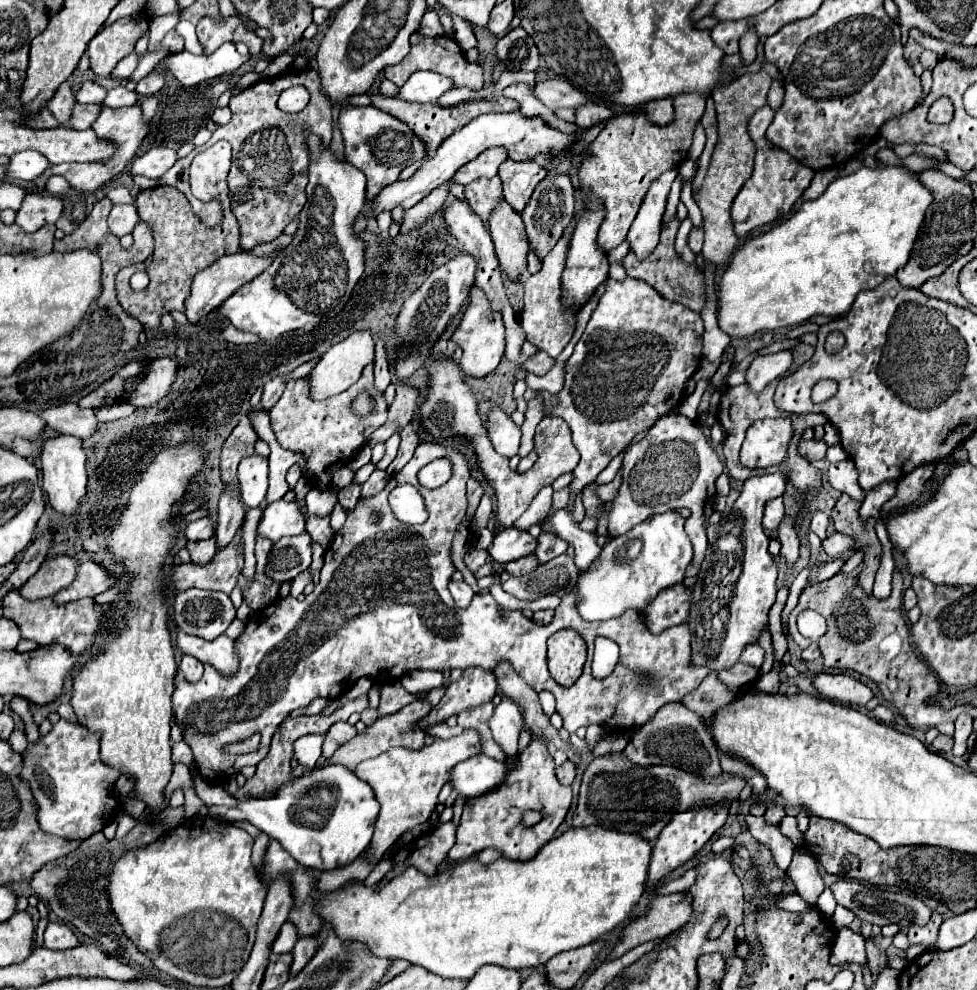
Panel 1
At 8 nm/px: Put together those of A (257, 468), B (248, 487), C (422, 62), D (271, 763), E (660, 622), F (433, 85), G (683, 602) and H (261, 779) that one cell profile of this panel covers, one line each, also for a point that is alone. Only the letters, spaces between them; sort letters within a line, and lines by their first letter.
A B
C
D H
E G
F

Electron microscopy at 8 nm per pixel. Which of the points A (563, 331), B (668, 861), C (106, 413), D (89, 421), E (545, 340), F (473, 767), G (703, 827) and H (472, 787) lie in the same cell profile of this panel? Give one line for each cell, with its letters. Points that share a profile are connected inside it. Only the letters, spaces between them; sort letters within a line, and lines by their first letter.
A E
B G
C
D
F H

